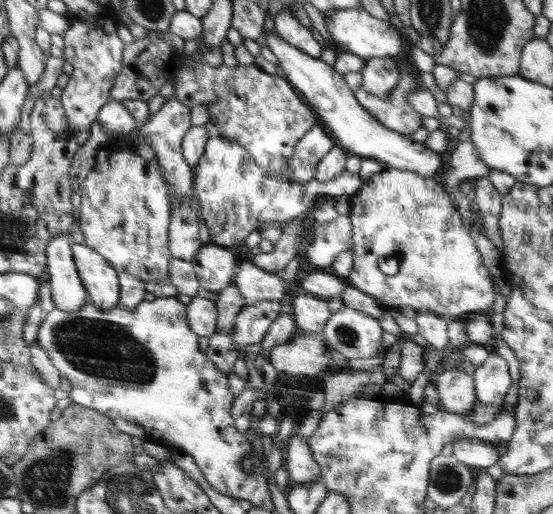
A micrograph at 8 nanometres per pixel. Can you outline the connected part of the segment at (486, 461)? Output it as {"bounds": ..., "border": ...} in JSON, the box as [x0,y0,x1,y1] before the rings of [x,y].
{"bounds":[452,438,498,469],"border":[[[459,438],[453,442],[452,456],[473,469],[487,469],[498,461],[496,448],[491,444],[471,438]]]}

